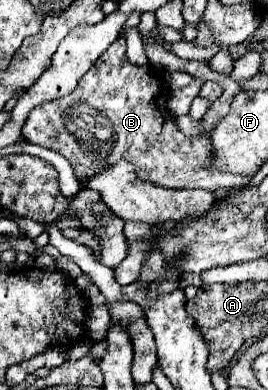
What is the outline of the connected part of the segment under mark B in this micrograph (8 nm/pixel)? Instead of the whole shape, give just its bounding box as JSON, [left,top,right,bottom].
[21,37,249,191]

